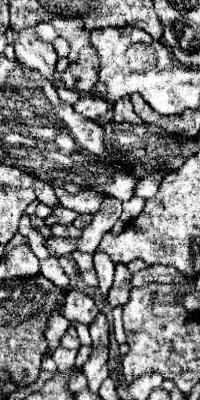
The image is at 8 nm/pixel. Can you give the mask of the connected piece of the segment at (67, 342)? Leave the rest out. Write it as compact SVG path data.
M69 326L67 328L67 332L63 334L63 338L59 340L59 344L63 346L63 348L79 348L79 336L77 336L77 330L73 328L73 326Z

